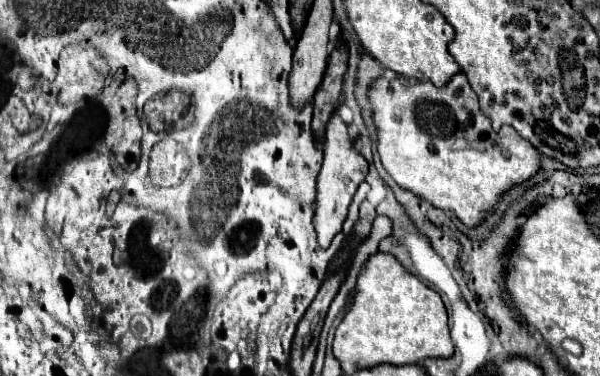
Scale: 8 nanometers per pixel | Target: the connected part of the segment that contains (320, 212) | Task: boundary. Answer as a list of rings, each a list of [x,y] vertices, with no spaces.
[[[335,113],[333,121],[329,121],[327,139],[325,139],[325,159],[321,165],[321,171],[317,175],[317,191],[315,191],[315,213],[313,213],[313,227],[317,233],[317,243],[321,249],[327,249],[331,239],[341,231],[343,221],[347,219],[349,205],[353,201],[353,195],[361,181],[365,181],[367,175],[367,161],[355,151],[353,143],[347,135],[347,125],[341,121],[341,117]]]

